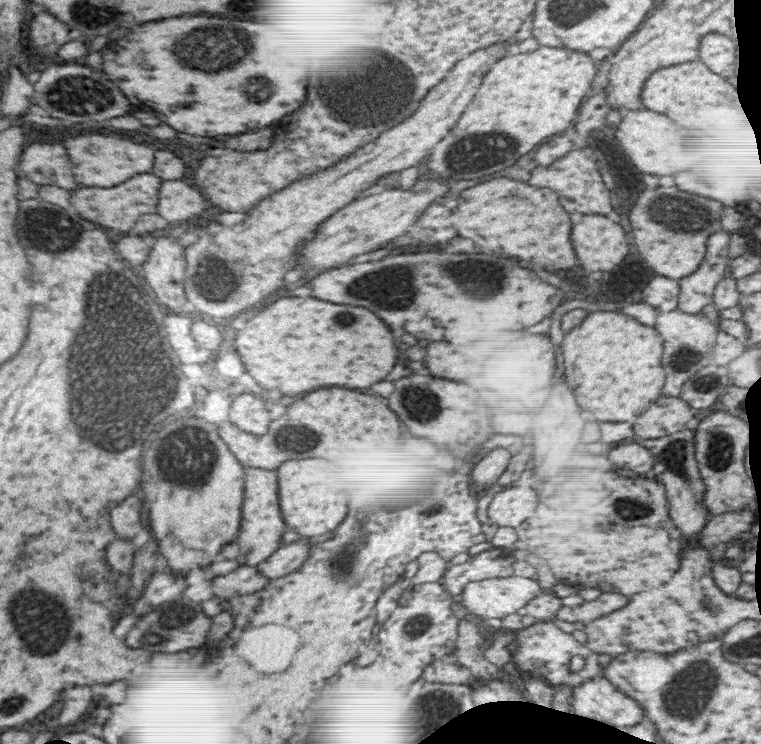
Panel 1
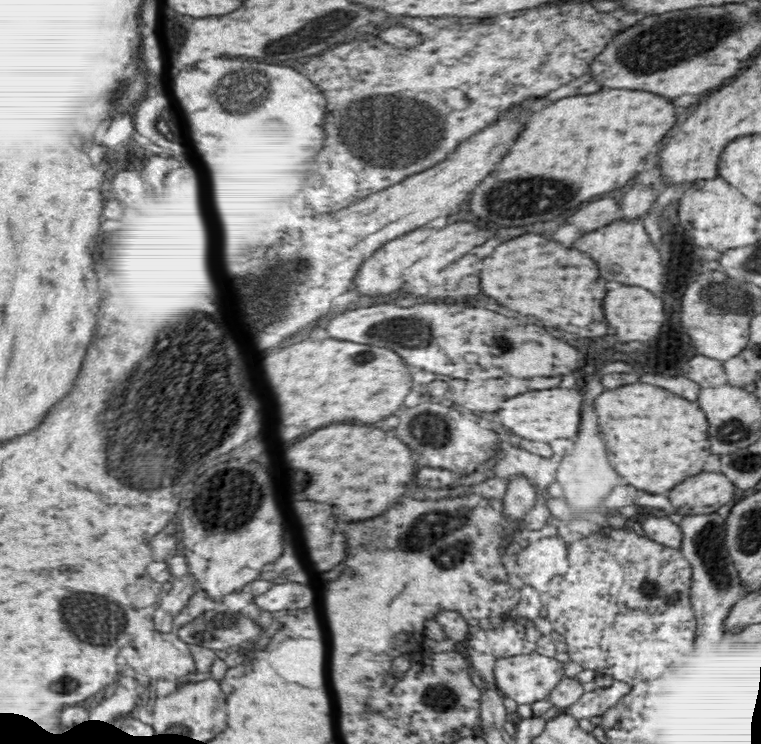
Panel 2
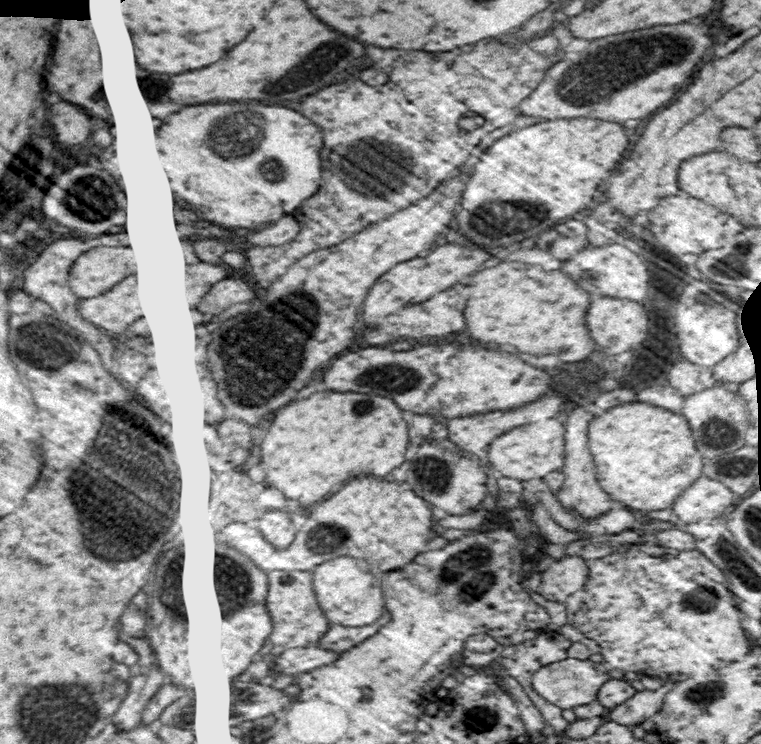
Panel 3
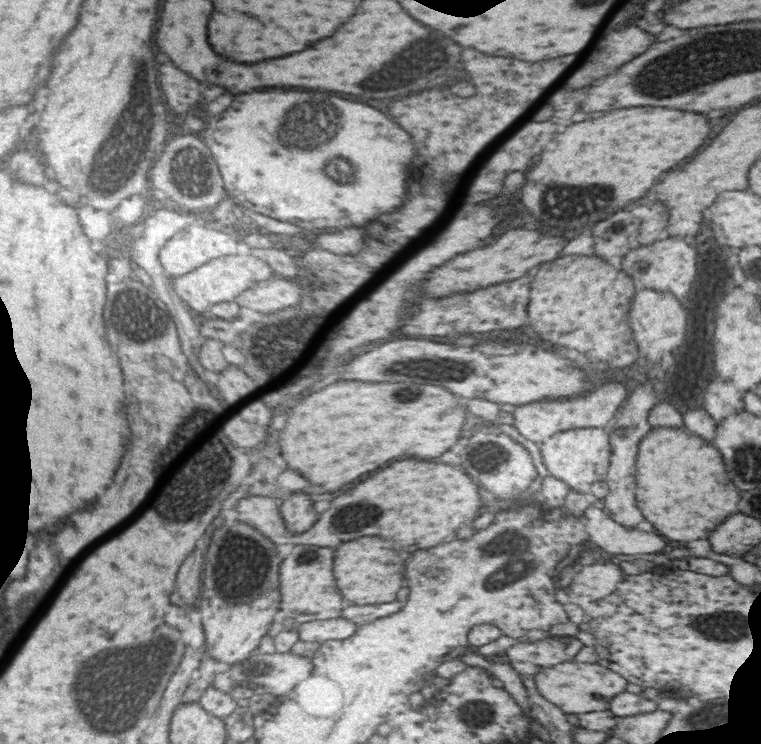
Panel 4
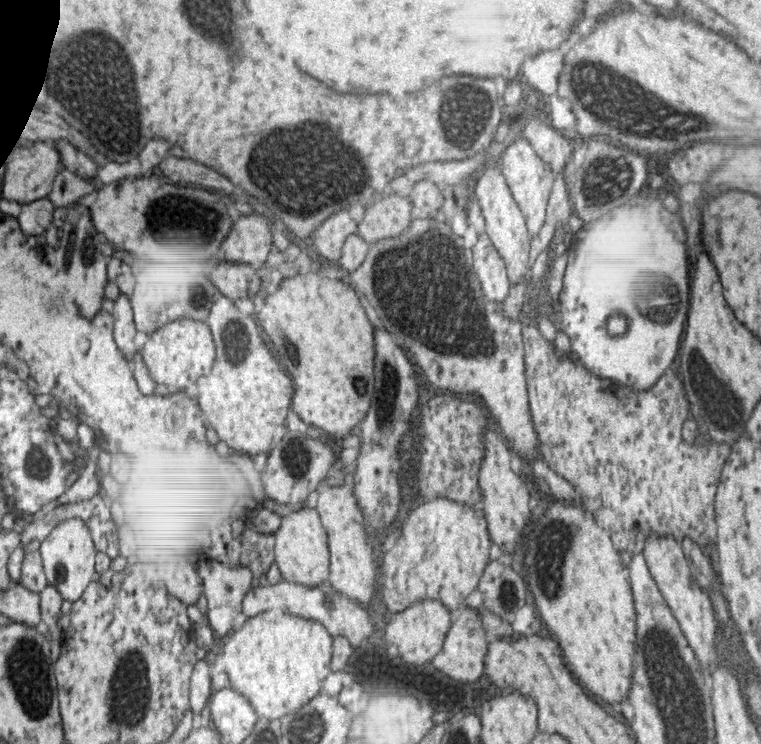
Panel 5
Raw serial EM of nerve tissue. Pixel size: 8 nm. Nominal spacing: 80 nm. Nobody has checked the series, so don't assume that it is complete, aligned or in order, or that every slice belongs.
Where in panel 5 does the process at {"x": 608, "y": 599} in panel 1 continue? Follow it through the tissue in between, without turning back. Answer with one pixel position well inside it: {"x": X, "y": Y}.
{"x": 21, "y": 607}

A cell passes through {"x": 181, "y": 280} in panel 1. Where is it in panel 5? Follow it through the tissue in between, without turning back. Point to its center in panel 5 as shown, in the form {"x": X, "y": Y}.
{"x": 390, "y": 218}

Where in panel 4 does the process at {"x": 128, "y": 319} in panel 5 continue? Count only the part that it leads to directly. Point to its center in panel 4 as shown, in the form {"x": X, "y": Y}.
{"x": 311, "y": 633}

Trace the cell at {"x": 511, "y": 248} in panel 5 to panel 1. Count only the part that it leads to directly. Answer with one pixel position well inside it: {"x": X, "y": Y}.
{"x": 117, "y": 208}

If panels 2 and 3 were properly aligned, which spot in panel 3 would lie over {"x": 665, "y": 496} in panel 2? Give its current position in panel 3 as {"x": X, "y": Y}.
{"x": 667, "y": 509}

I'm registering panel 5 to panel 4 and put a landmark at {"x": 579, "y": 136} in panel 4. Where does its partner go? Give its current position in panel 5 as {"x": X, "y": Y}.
{"x": 608, "y": 565}

